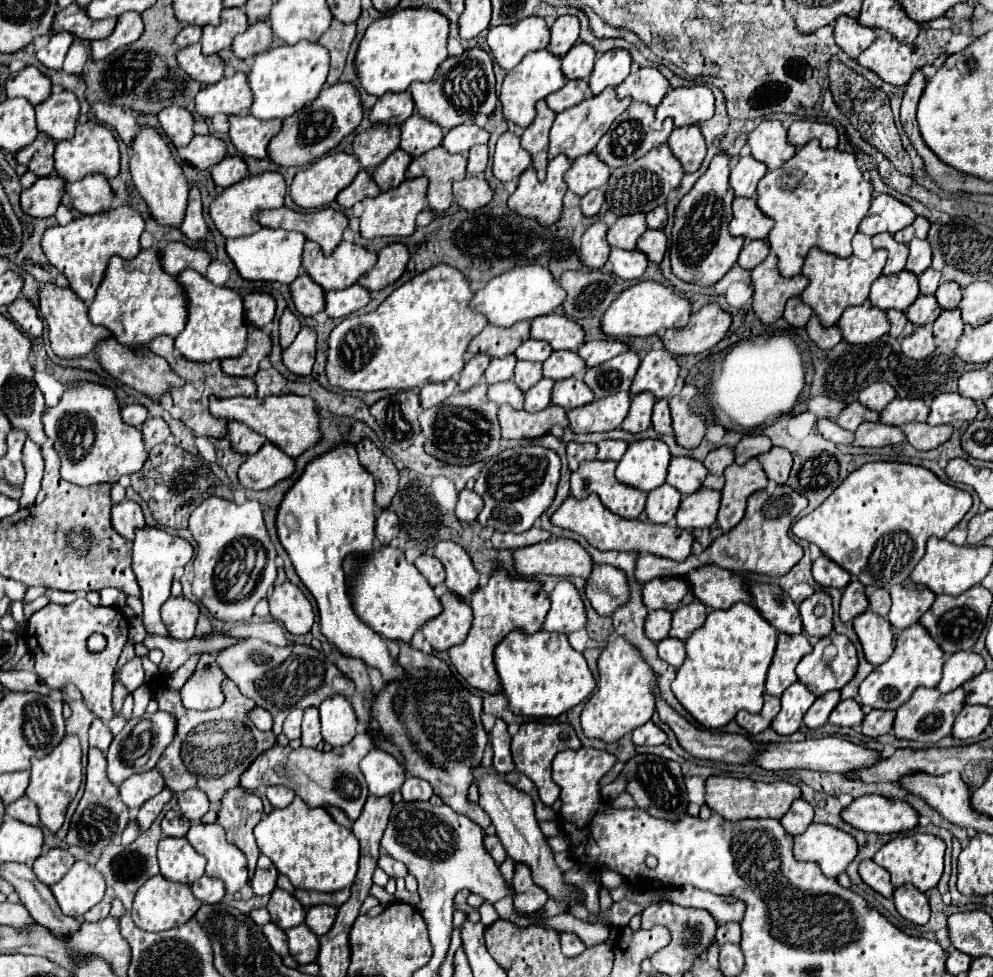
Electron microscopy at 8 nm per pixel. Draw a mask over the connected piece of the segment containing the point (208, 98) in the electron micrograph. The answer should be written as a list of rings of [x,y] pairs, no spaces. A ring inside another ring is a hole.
[[[236,72],[232,78],[222,78],[216,84],[204,86],[196,94],[196,112],[202,118],[212,118],[214,114],[248,114],[252,104],[252,94],[248,88],[248,78]]]

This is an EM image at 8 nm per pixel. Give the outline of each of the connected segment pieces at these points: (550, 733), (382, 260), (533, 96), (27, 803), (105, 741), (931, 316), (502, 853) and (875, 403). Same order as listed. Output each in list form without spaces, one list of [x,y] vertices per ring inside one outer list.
[[[526,722],[520,726],[520,730],[516,732],[516,736],[512,738],[512,758],[516,764],[516,770],[526,774],[538,788],[540,792],[540,800],[546,806],[552,806],[558,796],[560,796],[560,788],[558,784],[552,780],[550,776],[550,762],[552,758],[560,752],[560,750],[568,750],[568,748],[578,748],[582,746],[574,728],[570,724],[564,722],[554,722],[554,724],[542,724],[542,722]]]
[[[388,244],[378,250],[378,262],[366,276],[360,276],[358,284],[368,292],[376,292],[388,284],[394,284],[408,264],[408,250],[404,244]]]
[[[538,50],[538,52],[530,52],[522,58],[522,62],[512,68],[504,82],[502,82],[502,90],[500,90],[500,104],[502,104],[502,116],[508,122],[514,122],[516,126],[526,128],[534,116],[536,116],[536,102],[544,100],[548,94],[560,90],[566,84],[566,78],[562,76],[560,70],[560,58],[554,56],[548,50]]]
[[[22,796],[22,798],[18,798],[16,802],[8,804],[8,806],[6,806],[6,814],[8,814],[10,818],[16,818],[16,820],[26,822],[26,824],[38,824],[38,822],[40,822],[40,818],[38,818],[38,808],[36,808],[36,804],[34,804],[28,796]]]
[[[94,720],[90,726],[90,746],[96,746],[98,750],[106,752],[110,742],[112,742],[112,734],[108,726],[102,720]]]
[[[918,296],[912,306],[908,306],[906,316],[912,320],[914,326],[930,326],[938,316],[942,308],[936,304],[934,296]]]
[[[484,836],[484,846],[490,852],[490,856],[494,856],[498,866],[506,860],[506,850],[504,850],[502,842],[498,840],[498,836]]]
[[[874,382],[870,384],[868,388],[864,388],[860,392],[860,398],[858,402],[870,410],[876,410],[876,412],[882,412],[892,400],[896,398],[894,394],[894,388],[886,382]]]

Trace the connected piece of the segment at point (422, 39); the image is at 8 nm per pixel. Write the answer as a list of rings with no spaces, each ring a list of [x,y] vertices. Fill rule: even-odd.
[[[406,8],[372,22],[358,44],[356,74],[368,94],[406,92],[412,82],[432,80],[438,64],[448,58],[448,20],[428,8]]]

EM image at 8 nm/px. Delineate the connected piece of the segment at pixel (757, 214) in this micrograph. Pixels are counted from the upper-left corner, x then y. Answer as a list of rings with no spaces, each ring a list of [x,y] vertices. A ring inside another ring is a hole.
[[[736,198],[732,208],[734,208],[734,218],[728,226],[732,236],[748,240],[766,240],[774,222],[768,216],[762,216],[762,212],[756,208],[754,198]]]

